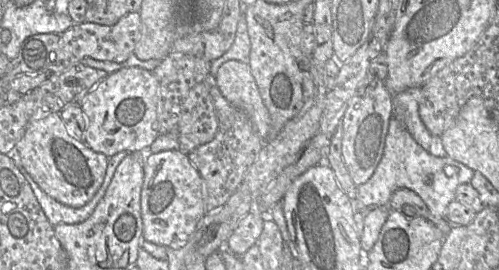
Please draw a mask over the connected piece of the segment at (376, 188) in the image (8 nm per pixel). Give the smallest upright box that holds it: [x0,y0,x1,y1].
[354,114,475,218]

